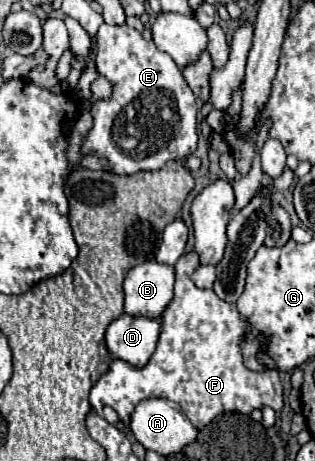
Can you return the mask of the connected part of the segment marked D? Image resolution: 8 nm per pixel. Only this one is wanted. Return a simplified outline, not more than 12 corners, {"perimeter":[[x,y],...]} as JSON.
{"perimeter":[[123,314],[109,324],[111,356],[133,366],[151,358],[161,316]]}

